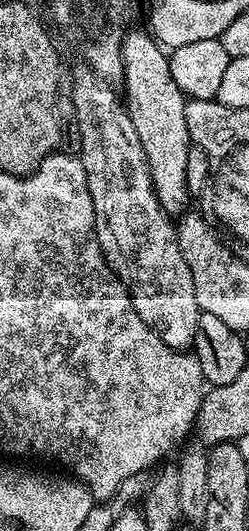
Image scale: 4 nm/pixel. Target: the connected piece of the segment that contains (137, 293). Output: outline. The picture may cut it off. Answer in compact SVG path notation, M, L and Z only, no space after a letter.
M84 70L76 74L75 85L69 89L77 114L77 126L81 130L78 157L85 166L89 198L93 198L97 242L107 259L107 265L126 286L131 296L131 304L137 310L141 322L152 328L161 338L161 342L168 344L172 350L187 350L195 343L200 314L197 290L193 290L193 274L189 274L189 266L185 258L181 258L176 225L161 206L161 202L157 202L153 178L149 174L141 138L137 138L137 129L133 127L133 118L129 118L126 103L121 99L120 93L115 93L107 84L110 83L104 77Z

